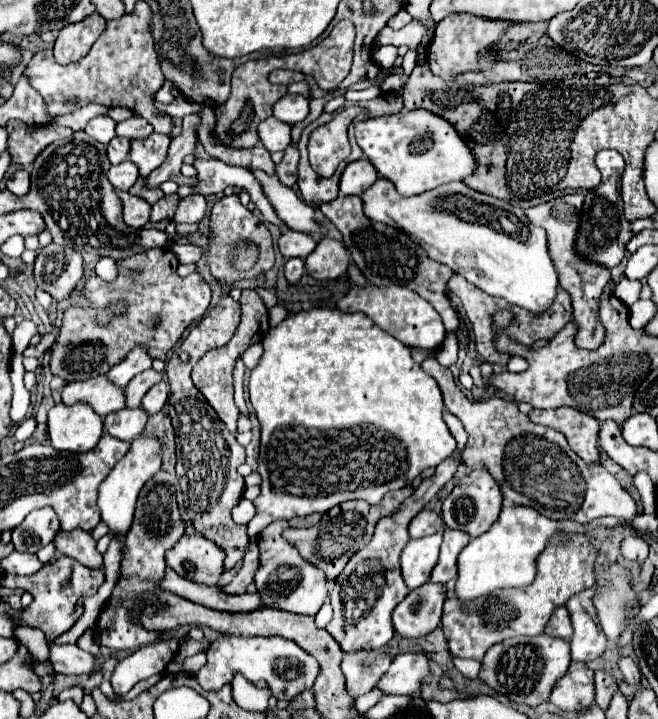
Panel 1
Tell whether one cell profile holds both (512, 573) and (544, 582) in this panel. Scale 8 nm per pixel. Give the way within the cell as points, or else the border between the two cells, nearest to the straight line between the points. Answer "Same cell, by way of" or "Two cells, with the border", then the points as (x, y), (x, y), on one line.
Two cells, with the border (466, 602), (478, 599), (479, 596), (491, 595), (491, 592), (498, 591), (498, 589), (527, 587), (535, 579), (537, 558), (548, 545)

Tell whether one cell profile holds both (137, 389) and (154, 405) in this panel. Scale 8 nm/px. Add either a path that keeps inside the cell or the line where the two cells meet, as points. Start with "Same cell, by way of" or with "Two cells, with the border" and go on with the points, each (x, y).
Two cells, with the border (141, 407), (141, 402), (143, 401), (145, 394), (147, 394), (147, 392), (153, 386), (155, 386), (155, 384), (159, 384), (159, 382), (165, 380)

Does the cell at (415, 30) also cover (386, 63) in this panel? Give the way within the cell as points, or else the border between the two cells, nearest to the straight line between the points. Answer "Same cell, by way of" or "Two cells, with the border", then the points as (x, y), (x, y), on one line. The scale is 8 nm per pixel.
Two cells, with the border (377, 46), (380, 47), (384, 45), (393, 45), (401, 49)

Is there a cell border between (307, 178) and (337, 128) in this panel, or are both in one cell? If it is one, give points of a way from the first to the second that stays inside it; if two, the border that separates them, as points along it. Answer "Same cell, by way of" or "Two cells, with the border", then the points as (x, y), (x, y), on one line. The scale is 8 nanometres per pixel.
Two cells, with the border (309, 138), (307, 150), (311, 168), (314, 168), (314, 171), (319, 173), (319, 176), (327, 178), (332, 176)

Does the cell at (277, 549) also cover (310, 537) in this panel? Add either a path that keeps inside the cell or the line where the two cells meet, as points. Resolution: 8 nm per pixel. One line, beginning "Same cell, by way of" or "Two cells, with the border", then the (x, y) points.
Two cells, with the border (285, 540), (289, 544), (292, 544), (299, 551), (299, 554), (309, 564), (312, 564), (315, 568), (322, 570), (326, 578), (326, 583), (329, 584)

